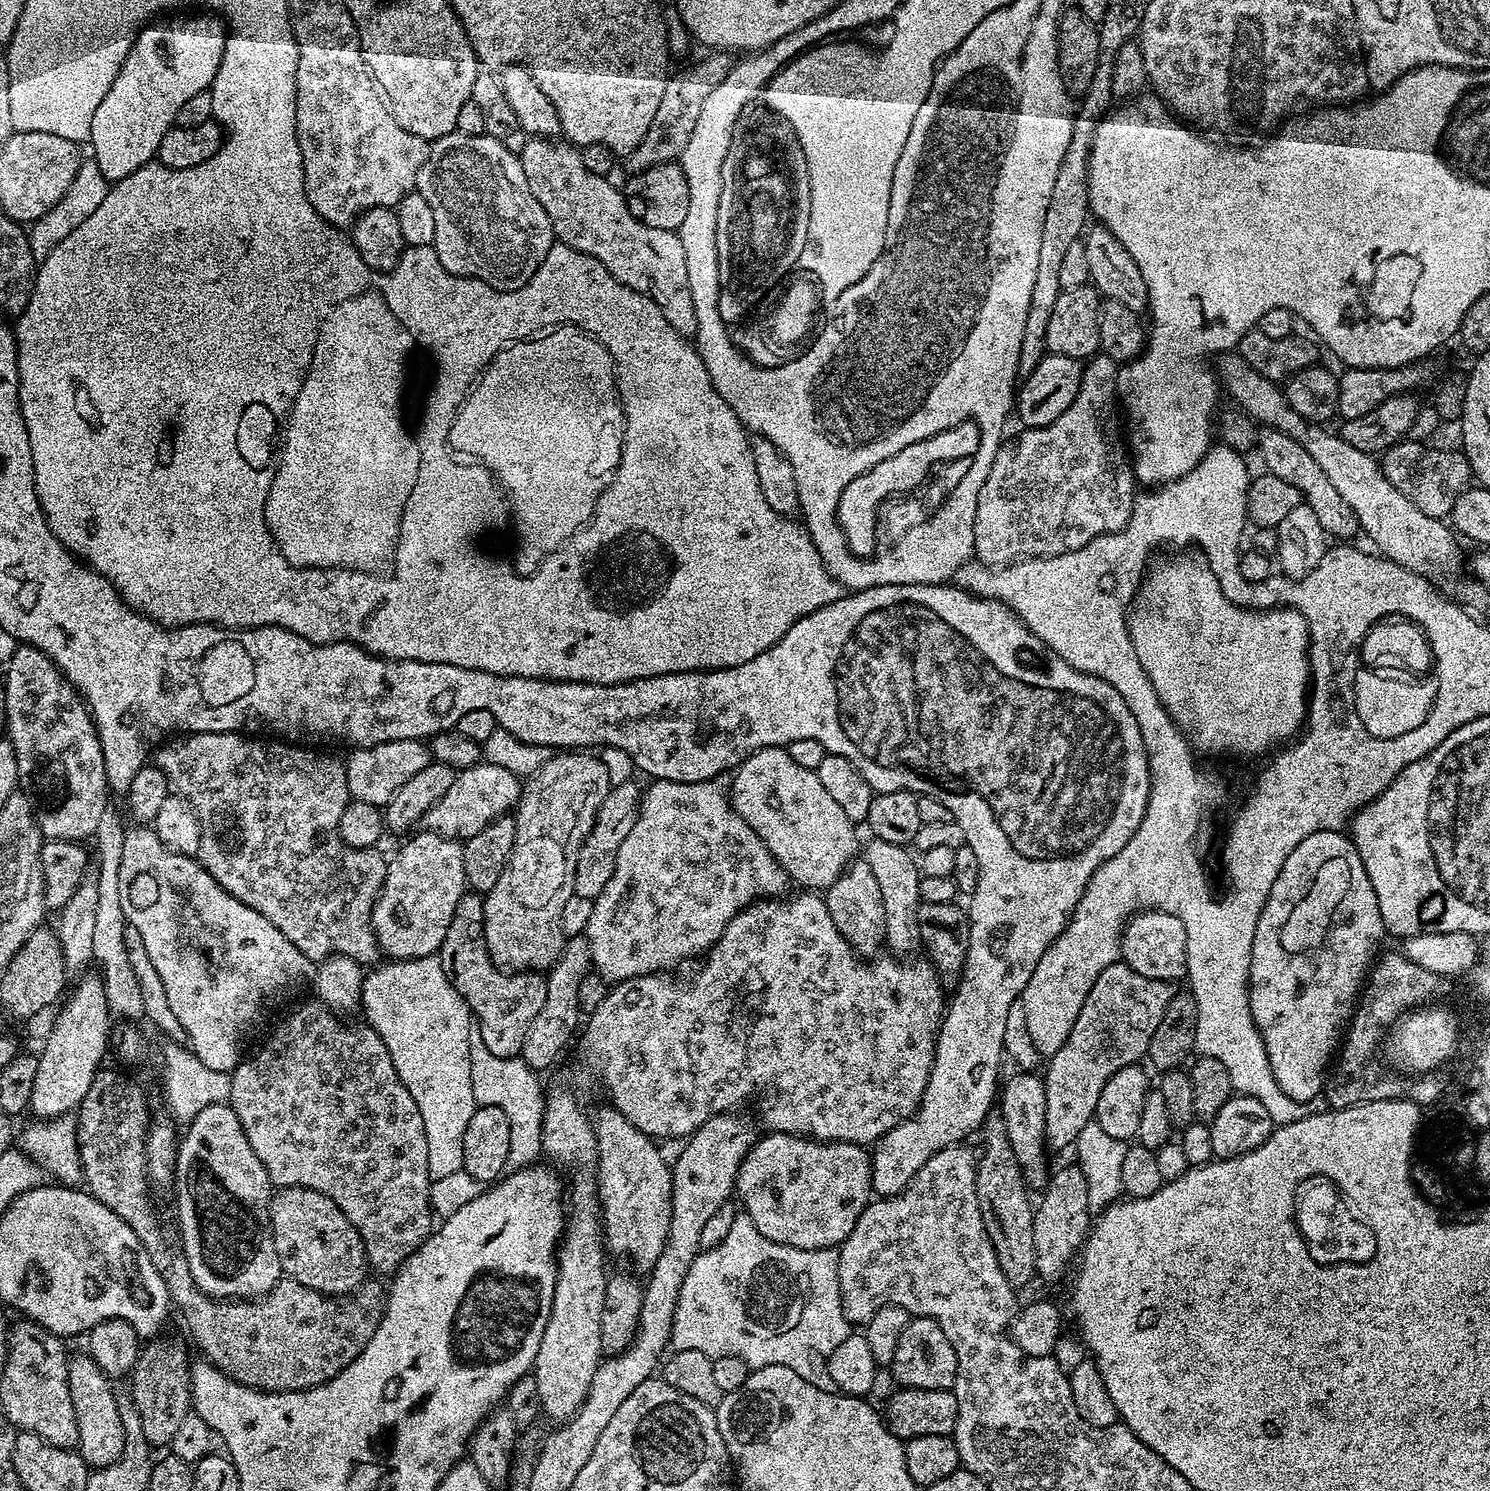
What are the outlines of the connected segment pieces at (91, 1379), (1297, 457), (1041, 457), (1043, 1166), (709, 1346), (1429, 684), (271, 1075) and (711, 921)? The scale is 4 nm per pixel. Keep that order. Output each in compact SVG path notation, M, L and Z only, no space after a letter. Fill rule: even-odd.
M87 1354L69 1355L68 1385L70 1402L74 1402L74 1418L78 1422L78 1442L76 1448L80 1457L87 1462L89 1469L105 1468L118 1458L124 1449L124 1431L122 1430L121 1401L116 1400L112 1389L113 1381Z
M1273 428L1261 431L1258 436L1259 452L1261 462L1268 467L1265 468L1267 475L1282 478L1282 482L1290 482L1294 485L1299 490L1303 503L1308 504L1310 510L1314 510L1314 514L1318 514L1318 522L1322 522L1324 531L1328 533L1329 537L1352 536L1355 532L1361 531L1356 511L1350 506L1346 506L1342 494L1338 494L1338 490L1334 490L1334 485L1331 484L1330 478L1326 478L1326 474L1322 474L1318 462L1314 462L1314 458L1310 458L1310 454L1306 454L1306 450L1302 450L1302 446L1298 446L1298 442L1294 442L1294 438Z
M1103 354L1091 357L1084 364L1080 389L1068 409L1054 418L1050 426L1021 431L1016 445L1004 442L997 447L996 456L987 465L988 473L980 480L978 510L974 513L972 550L979 563L1003 566L1034 556L1061 556L1108 532L1121 532L1128 525L1138 481L1122 435L1117 378L1117 361Z
M1017 1071L1017 1076L1012 1076L1003 1081L1002 1087L998 1092L998 1111L1000 1117L1006 1122L1006 1134L1010 1138L1010 1146L1014 1146L1014 1154L1018 1158L1021 1168L1024 1170L1025 1181L1033 1189L1043 1189L1048 1183L1050 1167L1044 1161L1044 1152L1046 1153L1046 1090L1044 1089L1043 1079L1031 1071Z
M737 1214L726 1238L722 1238L718 1246L703 1249L694 1258L686 1282L682 1282L672 1319L671 1351L702 1350L702 1354L713 1358L742 1358L752 1370L786 1366L801 1381L817 1384L824 1391L821 1393L835 1393L834 1378L828 1373L828 1356L834 1354L834 1350L838 1350L850 1335L838 1286L839 1257L836 1248L798 1250L794 1246L770 1242L770 1238L758 1234L758 1226L754 1226L752 1219Z
M1364 666L1354 678L1354 706L1358 710L1358 718L1362 718L1362 726L1366 726L1374 738L1399 738L1410 730L1418 730L1432 709L1438 683L1435 675L1408 678L1412 680L1399 680L1396 676L1399 675L1385 674Z
M315 1002L316 1004L304 1004L301 1008L296 1008L280 1025L276 1028L276 1033L265 1042L264 1048L260 1048L252 1057L241 1059L239 1066L231 1072L230 1077L230 1092L227 1098L227 1103L231 1104L234 1114L238 1114L238 1122L242 1122L242 1130L246 1134L246 1138L250 1142L250 1146L254 1150L254 1154L258 1154L258 1158L262 1162L262 1166L266 1166L268 1176L272 1179L273 1185L283 1188L309 1188L310 1190L320 1191L322 1195L326 1195L332 1199L337 1206L341 1208L346 1218L353 1223L357 1228L358 1234L361 1235L362 1242L365 1244L365 1254L367 1256L367 1263L377 1268L380 1272L388 1272L388 1274L395 1273L396 1269L408 1259L412 1253L418 1251L423 1246L425 1240L432 1235L434 1231L434 1224L432 1225L432 1218L434 1219L434 1211L431 1204L431 1184L433 1180L430 1178L430 1170L426 1166L426 1126L422 1126L422 1114L418 1114L418 1106L414 1103L414 1098L410 1098L410 1090L406 1090L406 1086L402 1082L402 1078L398 1078L398 1070L394 1070L394 1062L390 1058L390 1050L386 1050L386 1042L382 1042L382 1038L375 1032L374 1029L361 1026L355 1028L352 1024L343 1024L341 1017L333 1012L331 1008L325 1006L323 1003Z
M717 778L706 782L670 782L669 780L652 780L649 788L643 789L640 798L640 811L636 814L634 826L630 826L630 834L626 834L626 842L618 846L618 858L614 862L614 874L610 874L610 882L606 882L606 890L598 894L592 901L592 913L586 929L590 964L596 972L608 982L633 980L639 976L650 976L663 973L665 970L676 970L684 959L692 960L695 956L703 957L708 949L714 947L726 926L739 912L758 900L780 898L789 891L790 881L785 870L770 854L768 847L750 830L748 823L733 810L730 799L730 788L723 779Z

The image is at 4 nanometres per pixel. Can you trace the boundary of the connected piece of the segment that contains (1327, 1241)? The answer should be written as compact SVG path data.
M1308 1172L1292 1184L1292 1228L1296 1228L1308 1260L1320 1264L1320 1268L1368 1268L1380 1256L1380 1240L1384 1240L1384 1224L1380 1224L1380 1236L1376 1236L1376 1224L1368 1224L1356 1196L1328 1172Z

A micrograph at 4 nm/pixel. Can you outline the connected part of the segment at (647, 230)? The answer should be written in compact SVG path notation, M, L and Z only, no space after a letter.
M529 138L526 146L518 153L522 170L526 170L526 182L530 186L530 194L534 194L542 210L546 210L546 218L550 218L553 237L559 243L600 262L619 284L632 288L639 296L649 296L662 310L666 322L674 326L674 330L678 330L681 334L695 333L694 302L690 298L686 256L679 235L676 232L646 226L638 218L634 218L634 214L630 214L628 203L624 201L623 191L619 187L615 188L609 177L590 174L590 170L582 166L579 147L568 142L559 144L560 142L556 138Z

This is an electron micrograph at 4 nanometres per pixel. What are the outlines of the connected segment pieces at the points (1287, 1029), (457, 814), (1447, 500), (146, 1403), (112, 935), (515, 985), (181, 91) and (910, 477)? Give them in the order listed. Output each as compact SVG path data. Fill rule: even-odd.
M1343 831L1315 832L1310 834L1310 838L1302 838L1302 842L1298 842L1298 846L1294 846L1294 850L1290 850L1290 858L1286 858L1286 862L1282 862L1282 870L1278 870L1278 878L1274 878L1274 886L1270 886L1266 906L1262 910L1262 914L1258 918L1258 926L1254 930L1254 942L1250 954L1250 978L1248 979L1250 1012L1254 1014L1254 1022L1262 1034L1262 1042L1266 1046L1266 1058L1270 1058L1270 1070L1274 1070L1274 1078L1277 1079L1278 1086L1282 1086L1282 1092L1290 1094L1290 1098L1304 1104L1310 1098L1323 1093L1326 1073L1341 1047L1348 1026L1352 1022L1352 1015L1356 1013L1362 989L1378 956L1376 947L1379 946L1380 939L1385 939L1385 936L1384 923L1382 914L1378 910L1378 898L1374 894L1374 886L1370 886L1366 866L1362 866L1362 858L1358 858L1358 850L1353 846L1351 839Z
M478 762L473 768L457 771L450 790L442 794L440 801L423 818L422 824L427 831L466 841L490 822L509 815L515 809L520 803L521 777L504 770L499 762L484 763Z
M1406 438L1388 448L1380 465L1387 481L1414 502L1418 510L1440 519L1451 515L1454 502L1472 480L1471 468L1463 451L1436 449L1413 438Z
M164 1338L145 1343L130 1373L131 1380L130 1402L142 1418L142 1434L149 1445L171 1445L192 1408L192 1369L187 1350L180 1344L167 1344Z
M108 803L103 816L98 822L98 830L94 837L98 852L98 866L96 866L98 886L98 913L94 925L94 956L99 971L104 977L104 989L109 1013L120 1018L139 1018L144 1016L142 992L138 978L134 974L132 962L125 943L127 920L122 913L122 902L119 897L118 877L119 867L122 866L123 843L127 832L126 823L118 815L116 805Z
M471 890L454 906L454 918L450 918L450 930L438 953L442 970L450 978L450 986L462 994L481 1027L486 1047L497 1058L517 1059L526 1042L526 1030L530 1022L546 1003L547 979L538 972L509 972L498 967L486 950L484 937L484 896Z
M211 15L192 16L189 20L176 20L164 32L160 44L164 52L148 52L148 39L151 38L151 27L145 26L136 33L132 49L126 54L113 85L98 105L93 121L88 125L88 140L92 144L91 159L96 160L106 180L115 182L134 174L139 168L151 165L156 160L156 151L162 142L162 134L170 130L178 118L178 110L194 94L209 91L218 74L222 62L226 28L219 19L211 20Z
M951 427L948 431L939 432L930 439L923 439L921 442L911 443L905 449L884 458L878 465L854 478L849 486L839 496L840 518L844 524L844 530L850 538L850 544L858 552L868 552L872 546L872 516L874 516L874 504L895 490L904 490L908 494L908 486L916 490L927 478L932 466L940 462L955 463L958 460L971 459L968 448L964 448L964 440L968 436L960 436L960 432L972 432L972 428Z

